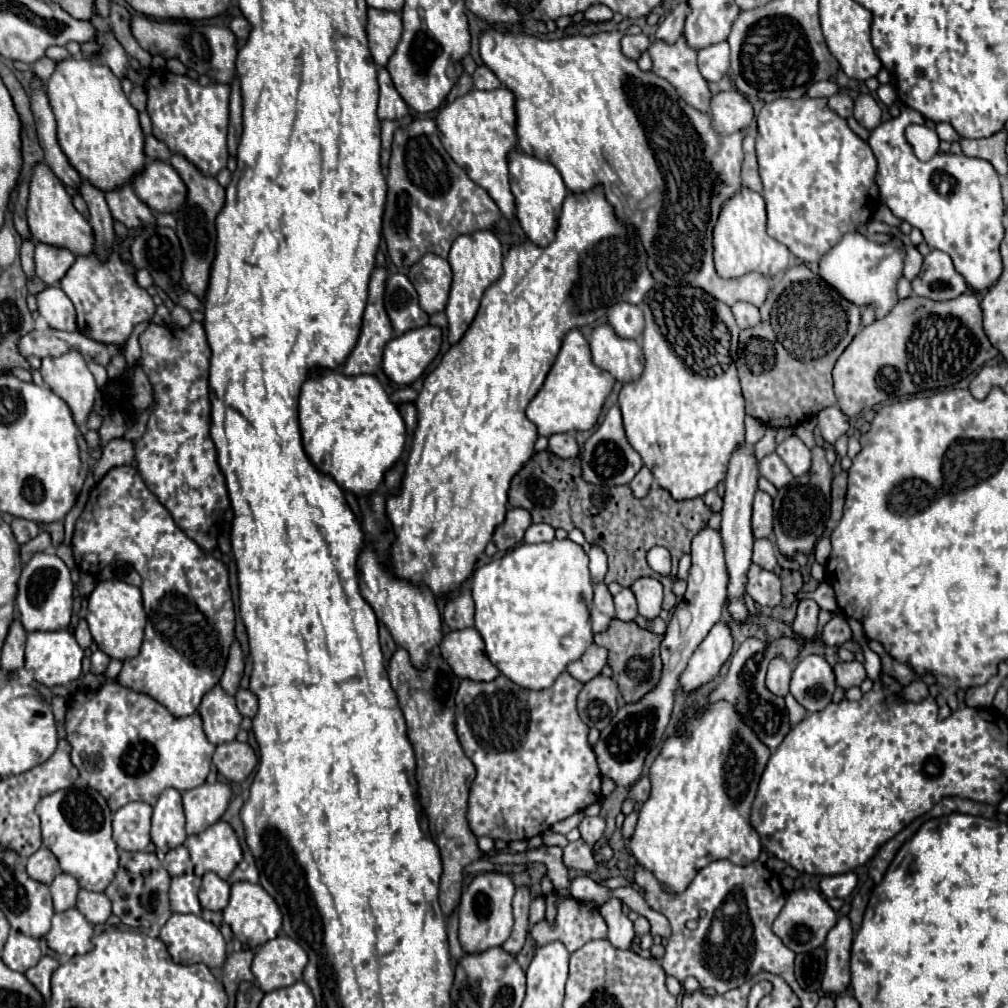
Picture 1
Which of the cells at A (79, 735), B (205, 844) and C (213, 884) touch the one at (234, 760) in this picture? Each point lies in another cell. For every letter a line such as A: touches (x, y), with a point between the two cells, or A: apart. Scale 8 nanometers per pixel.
A: touches (212, 756)
B: apart
C: apart

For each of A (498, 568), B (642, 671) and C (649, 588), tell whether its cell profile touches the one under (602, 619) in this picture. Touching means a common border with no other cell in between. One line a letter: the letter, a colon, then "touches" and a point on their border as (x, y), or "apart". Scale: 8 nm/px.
A: touches (591, 608)
B: touches (605, 628)
C: apart

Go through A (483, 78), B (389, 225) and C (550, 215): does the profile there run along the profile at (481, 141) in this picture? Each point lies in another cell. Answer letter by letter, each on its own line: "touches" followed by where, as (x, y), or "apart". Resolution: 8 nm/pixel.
A: touches (486, 90)
B: touches (465, 169)
C: touches (509, 180)

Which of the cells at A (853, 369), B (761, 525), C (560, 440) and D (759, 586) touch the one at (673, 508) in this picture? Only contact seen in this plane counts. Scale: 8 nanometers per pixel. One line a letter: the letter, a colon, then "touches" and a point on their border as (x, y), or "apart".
A: apart
B: apart
C: touches (559, 455)
D: apart

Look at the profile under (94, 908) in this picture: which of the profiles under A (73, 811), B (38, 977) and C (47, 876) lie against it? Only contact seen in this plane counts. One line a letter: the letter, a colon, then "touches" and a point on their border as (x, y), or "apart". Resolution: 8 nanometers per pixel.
A: touches (92, 891)
B: apart
C: apart

